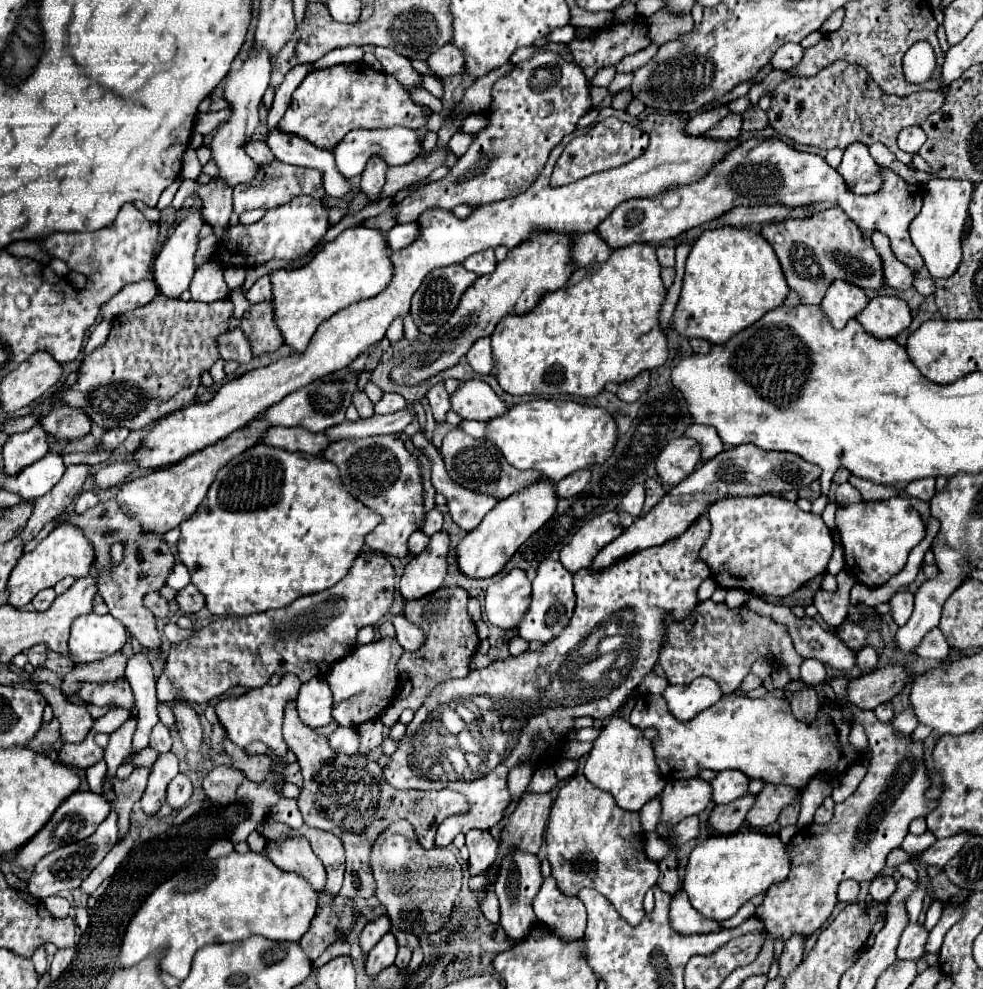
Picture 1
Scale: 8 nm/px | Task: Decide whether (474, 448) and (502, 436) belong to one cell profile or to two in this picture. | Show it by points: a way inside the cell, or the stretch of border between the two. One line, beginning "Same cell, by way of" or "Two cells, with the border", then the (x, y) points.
Two cells, with the border (484, 437), (485, 440), (491, 441), (500, 450), (503, 458), (512, 467), (519, 470), (540, 471), (543, 476)

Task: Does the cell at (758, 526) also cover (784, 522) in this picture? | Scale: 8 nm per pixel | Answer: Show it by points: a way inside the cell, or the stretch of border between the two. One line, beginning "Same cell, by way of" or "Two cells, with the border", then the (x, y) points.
Same cell, by way of (758, 521)

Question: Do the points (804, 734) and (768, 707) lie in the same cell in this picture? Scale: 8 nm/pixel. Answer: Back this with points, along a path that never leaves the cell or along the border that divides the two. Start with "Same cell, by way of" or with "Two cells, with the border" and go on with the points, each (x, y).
Same cell, by way of (781, 728)

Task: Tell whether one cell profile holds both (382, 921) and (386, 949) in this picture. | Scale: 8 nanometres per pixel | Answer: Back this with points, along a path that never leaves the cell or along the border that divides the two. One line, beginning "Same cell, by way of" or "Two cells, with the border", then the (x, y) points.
Two cells, with the border (367, 954), (374, 948), (376, 943), (380, 942), (380, 939), (388, 931), (392, 930)

